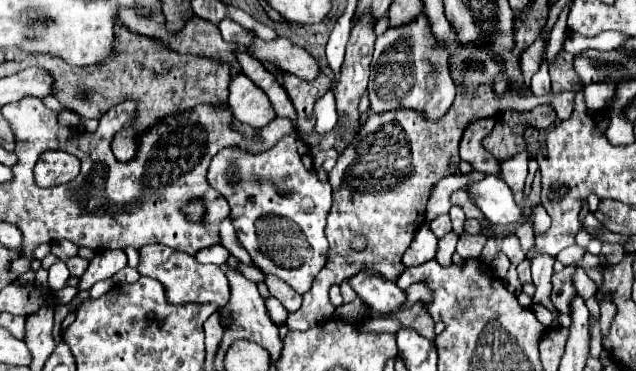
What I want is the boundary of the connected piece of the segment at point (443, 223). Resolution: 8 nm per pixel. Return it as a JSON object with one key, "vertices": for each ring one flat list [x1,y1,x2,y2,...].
{"vertices":[[449,213,437,215,437,217,431,221,431,229,433,229,433,233,435,233,439,239,445,237,445,235,451,231,451,219,449,219]]}

